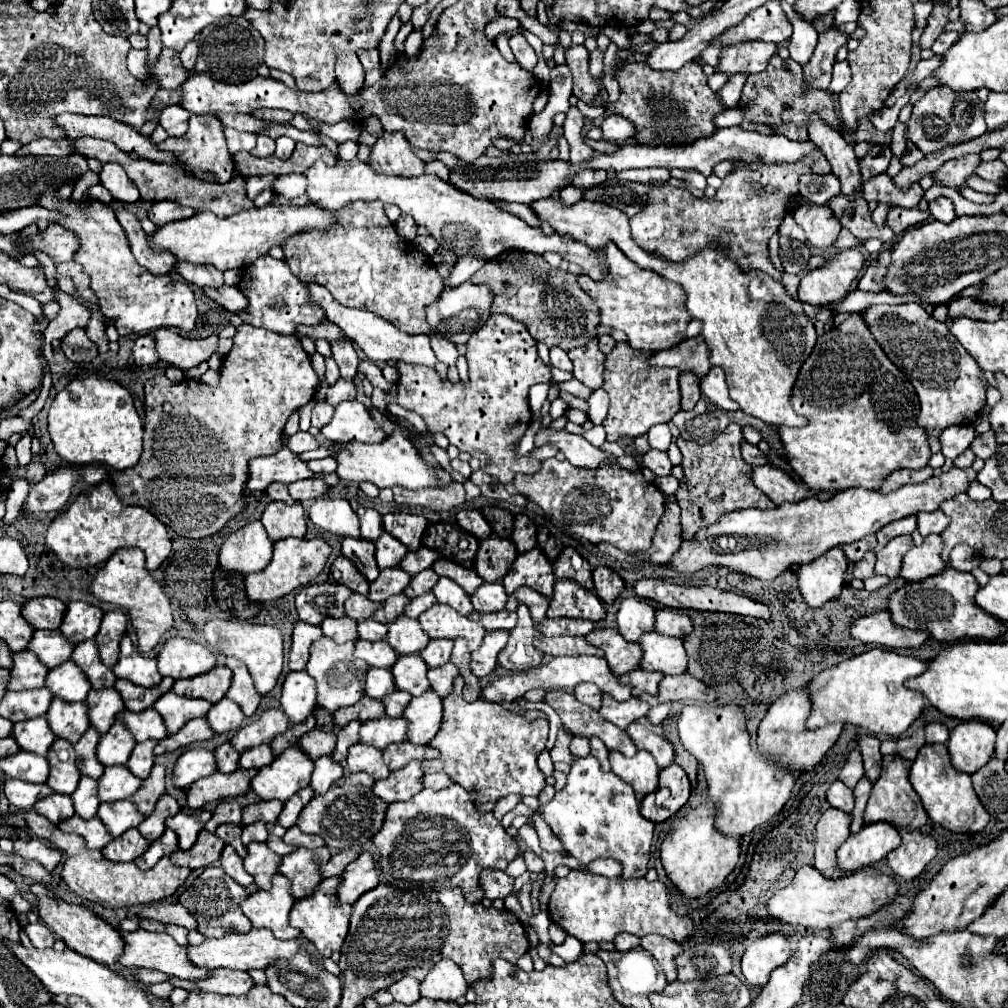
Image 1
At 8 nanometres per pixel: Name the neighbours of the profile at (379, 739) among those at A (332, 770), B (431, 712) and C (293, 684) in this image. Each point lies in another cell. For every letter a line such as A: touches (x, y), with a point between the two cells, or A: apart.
A: apart
B: touches (408, 725)
C: apart

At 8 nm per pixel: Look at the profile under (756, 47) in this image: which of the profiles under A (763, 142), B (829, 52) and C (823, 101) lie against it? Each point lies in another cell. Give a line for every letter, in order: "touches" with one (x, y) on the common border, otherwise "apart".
A: apart
B: apart
C: touches (765, 68)

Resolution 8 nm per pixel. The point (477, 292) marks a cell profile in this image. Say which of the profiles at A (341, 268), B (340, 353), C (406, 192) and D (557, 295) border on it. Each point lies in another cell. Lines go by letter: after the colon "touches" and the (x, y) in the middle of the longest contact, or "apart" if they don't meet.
A: touches (429, 304)
B: apart
C: apart
D: touches (490, 292)

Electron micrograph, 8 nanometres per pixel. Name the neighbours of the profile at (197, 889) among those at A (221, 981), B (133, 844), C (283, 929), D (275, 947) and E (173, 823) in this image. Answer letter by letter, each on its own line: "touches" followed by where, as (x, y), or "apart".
A: apart
B: apart
C: touches (244, 913)
D: touches (229, 933)
E: apart

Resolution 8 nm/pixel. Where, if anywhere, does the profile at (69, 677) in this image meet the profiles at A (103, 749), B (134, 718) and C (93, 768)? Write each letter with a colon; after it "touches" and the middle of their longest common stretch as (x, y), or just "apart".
A: apart
B: apart
C: apart

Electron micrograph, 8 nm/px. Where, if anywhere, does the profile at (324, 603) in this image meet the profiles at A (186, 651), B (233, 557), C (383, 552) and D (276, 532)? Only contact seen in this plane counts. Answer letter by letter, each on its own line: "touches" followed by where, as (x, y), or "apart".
A: apart
B: apart
C: apart
D: apart

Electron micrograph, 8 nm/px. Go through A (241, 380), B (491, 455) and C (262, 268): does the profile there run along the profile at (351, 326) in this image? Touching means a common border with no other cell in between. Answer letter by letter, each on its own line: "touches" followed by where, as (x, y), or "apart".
A: apart
B: touches (416, 364)
C: touches (313, 301)

